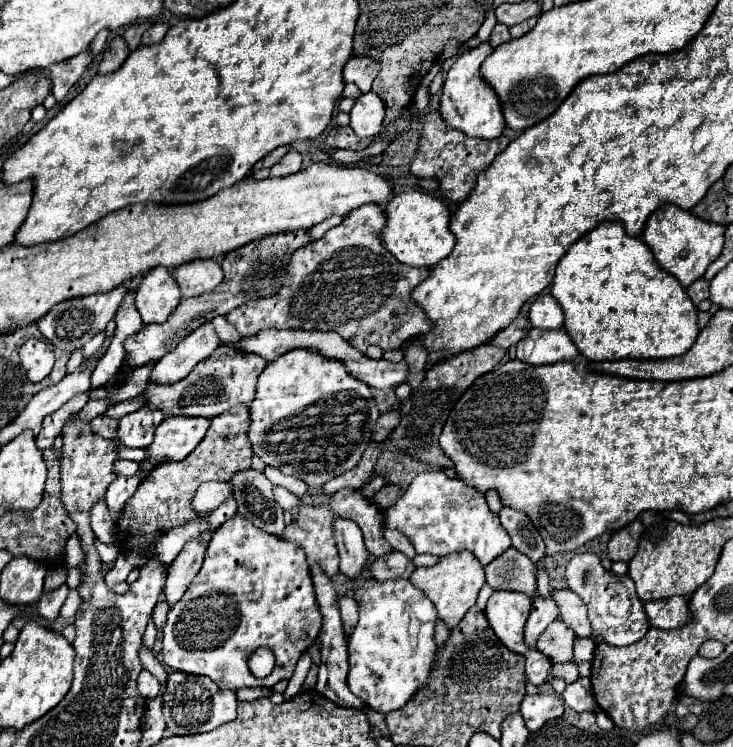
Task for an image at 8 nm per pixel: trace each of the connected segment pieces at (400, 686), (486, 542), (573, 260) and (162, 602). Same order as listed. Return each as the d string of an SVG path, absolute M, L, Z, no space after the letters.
M372 578L356 582L356 602L360 620L348 638L348 686L376 712L400 710L430 678L436 654L434 626L438 620L434 604L408 580L378 582Z
M444 472L418 474L414 478L414 482L408 486L408 490L404 492L404 496L390 510L386 510L386 528L396 528L396 530L404 532L410 538L410 542L414 544L418 554L428 552L428 554L436 554L436 556L448 556L456 550L468 550L484 566L510 548L510 536L502 528L500 518L488 508L484 494L466 486L460 478L448 478Z
M602 222L602 224L598 224L592 232L588 232L586 236L582 236L578 242L574 242L574 244L570 246L570 250L564 254L564 258L562 258L562 260L558 262L558 266L556 266L556 276L554 276L554 282L552 282L552 296L558 300L558 304L560 304L562 310L564 310L564 316L566 316L564 328L566 328L566 332L570 334L570 338L574 340L574 344L578 346L580 354L584 354L584 356L586 356L588 360L592 360L592 362L608 362L608 360L624 360L624 358L660 360L660 358L682 356L682 354L686 354L686 352L692 348L692 344L696 342L698 332L700 332L700 328L698 328L698 308L696 308L696 306L692 304L692 300L688 298L686 290L680 286L680 282L678 282L674 276L666 274L666 272L658 266L654 254L650 252L650 246L646 246L646 242L642 242L642 238L638 238L638 236L628 236L628 234L624 232L624 226L618 224L618 222Z
M162 592L162 594L158 596L158 604L156 604L156 608L154 608L154 624L156 624L158 630L164 628L168 610L170 610L170 606L166 606L166 596L164 596L164 592Z

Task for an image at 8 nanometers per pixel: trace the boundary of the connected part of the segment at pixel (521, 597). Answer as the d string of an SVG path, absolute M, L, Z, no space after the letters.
M494 592L486 604L486 618L494 634L508 646L508 650L524 656L532 652L522 638L530 606L532 598L522 592Z

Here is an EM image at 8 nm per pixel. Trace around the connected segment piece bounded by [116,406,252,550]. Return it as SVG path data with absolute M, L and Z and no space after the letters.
M234 406L234 410L228 410L226 414L220 414L218 418L212 420L204 440L200 442L198 448L194 448L192 454L188 454L182 462L162 462L158 464L156 468L150 470L150 474L140 482L136 494L130 498L130 502L126 504L118 524L116 524L116 530L118 530L118 542L122 546L122 550L132 550L132 548L150 548L154 544L154 540L168 532L170 528L176 528L192 518L202 518L198 512L194 512L190 508L190 502L198 490L198 486L202 482L208 482L208 480L218 480L218 482L230 482L232 476L238 472L238 470L246 470L250 468L250 458L252 458L252 446L250 446L250 440L248 440L248 430L250 426L250 414L248 414L248 408L246 406Z

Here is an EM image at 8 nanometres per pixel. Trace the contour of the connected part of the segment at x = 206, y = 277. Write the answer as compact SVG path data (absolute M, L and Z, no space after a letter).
M196 258L194 262L186 262L186 266L174 268L172 276L182 290L182 296L200 296L224 280L220 264L212 258Z

